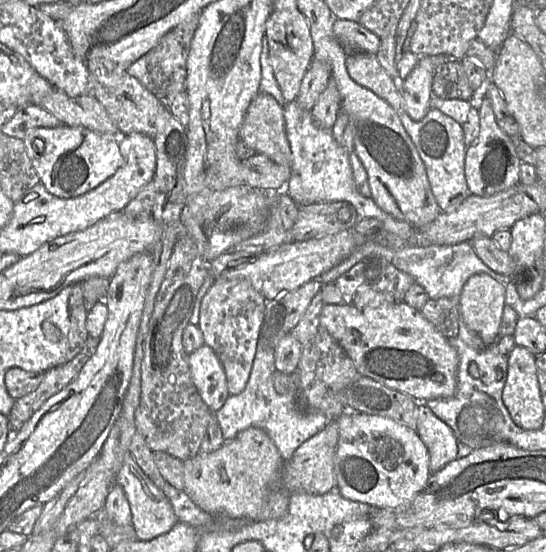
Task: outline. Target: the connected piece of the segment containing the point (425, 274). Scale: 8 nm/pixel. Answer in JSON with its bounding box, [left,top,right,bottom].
[319,237,510,301]

